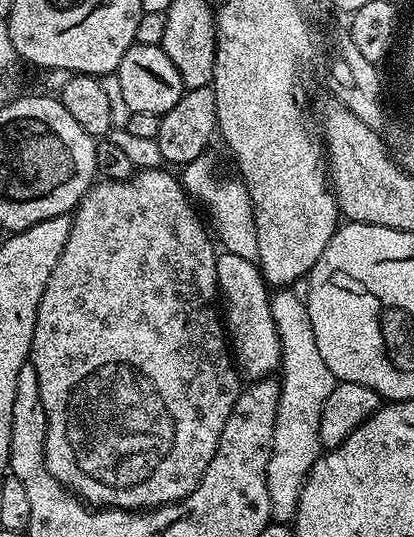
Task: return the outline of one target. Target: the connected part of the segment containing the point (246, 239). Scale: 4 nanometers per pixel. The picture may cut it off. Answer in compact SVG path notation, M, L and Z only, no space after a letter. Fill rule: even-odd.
M212 150L204 151L199 153L199 157L195 157L195 161L184 164L179 171L181 186L190 196L209 203L209 215L213 218L211 227L219 243L219 238L221 238L220 246L224 250L235 253L235 257L256 260L259 253L259 237L255 229L255 217L249 191L240 178L234 177L232 174L230 174L231 176L224 175L217 168L217 159L213 154Z

